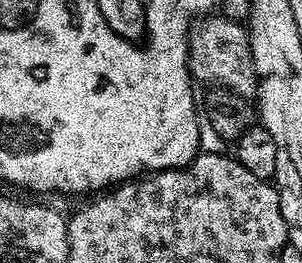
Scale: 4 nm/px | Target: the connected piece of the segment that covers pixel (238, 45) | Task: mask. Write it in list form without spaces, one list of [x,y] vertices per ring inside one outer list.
[[[216,17],[201,18],[188,32],[186,54],[188,54],[189,69],[187,70],[191,78],[208,85],[225,87],[235,95],[255,96],[258,80],[247,26],[243,22],[235,23],[232,19],[212,18]]]

